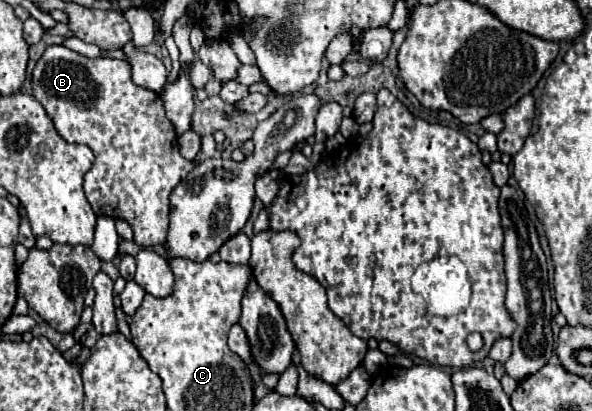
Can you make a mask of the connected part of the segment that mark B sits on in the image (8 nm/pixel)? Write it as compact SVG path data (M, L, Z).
M62 44L46 48L32 72L32 94L52 118L58 134L66 142L88 146L96 162L84 176L84 192L96 216L126 220L134 230L134 242L154 248L166 240L170 222L170 192L194 170L194 162L178 152L178 136L164 114L162 98L132 82L132 66L126 60L86 58Z

